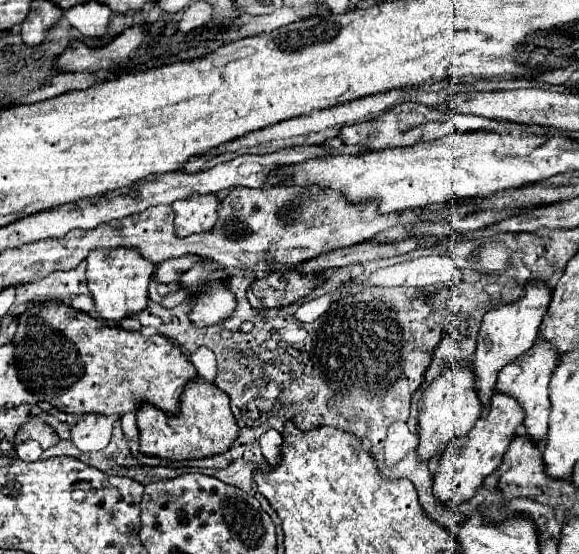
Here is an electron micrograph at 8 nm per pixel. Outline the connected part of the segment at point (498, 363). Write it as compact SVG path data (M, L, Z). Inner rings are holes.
M532 280L530 284L524 286L524 294L516 302L496 306L486 312L482 326L480 326L480 334L478 334L478 348L472 358L478 396L486 408L490 406L490 398L496 386L496 376L502 370L502 366L506 366L510 360L530 350L530 346L538 338L538 328L548 310L550 298L552 298L552 290L548 288L548 284L542 280Z

